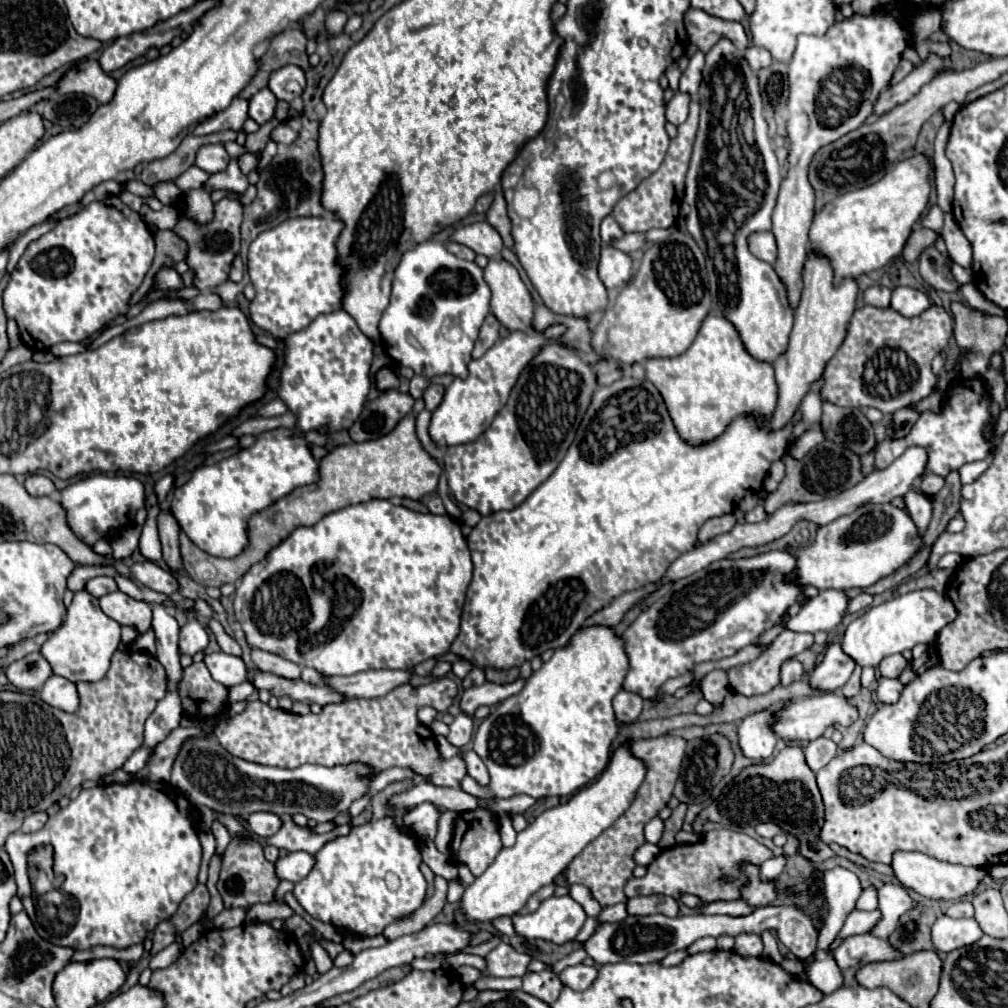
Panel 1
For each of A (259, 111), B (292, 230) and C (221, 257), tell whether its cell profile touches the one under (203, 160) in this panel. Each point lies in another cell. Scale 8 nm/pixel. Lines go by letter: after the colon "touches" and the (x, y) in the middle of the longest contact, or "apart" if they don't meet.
A: apart
B: apart
C: apart

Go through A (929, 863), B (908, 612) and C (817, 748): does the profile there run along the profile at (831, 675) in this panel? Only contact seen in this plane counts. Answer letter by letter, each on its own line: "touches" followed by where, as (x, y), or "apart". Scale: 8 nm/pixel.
A: apart
B: touches (847, 654)
C: apart

